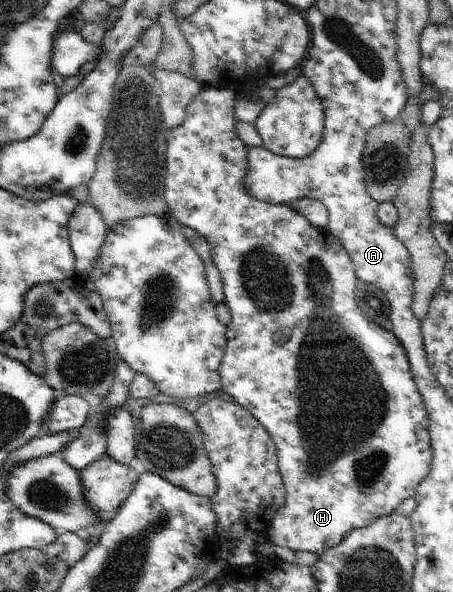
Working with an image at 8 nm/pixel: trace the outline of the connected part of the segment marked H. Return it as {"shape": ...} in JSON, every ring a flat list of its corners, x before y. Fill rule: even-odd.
{"shape":[[229,87,202,89,187,106,183,125,166,133,164,196,169,205,170,216,176,219,179,225,187,225,195,229,211,245,211,259,213,265,219,270,223,282,224,302,232,313,231,323,227,326,226,352,220,367,221,395,247,409,271,433,277,445,278,470,282,477,286,498,285,505,279,509,275,514,275,519,269,525,268,539,273,544,291,549,291,551,317,553,343,543,343,539,351,531,371,525,380,517,395,512,407,498,414,497,417,486,424,477,427,477,433,461,433,447,431,447,429,433,431,419,427,413,425,401,414,381,410,361,403,344,390,328,379,327,377,323,367,319,357,305,355,283,358,277,353,269,352,259,341,245,341,241,329,233,328,228,319,229,311,225,305,217,295,213,288,204,257,201,247,193,243,177,247,175,248,146,235,132,236,97,236,92]]}

